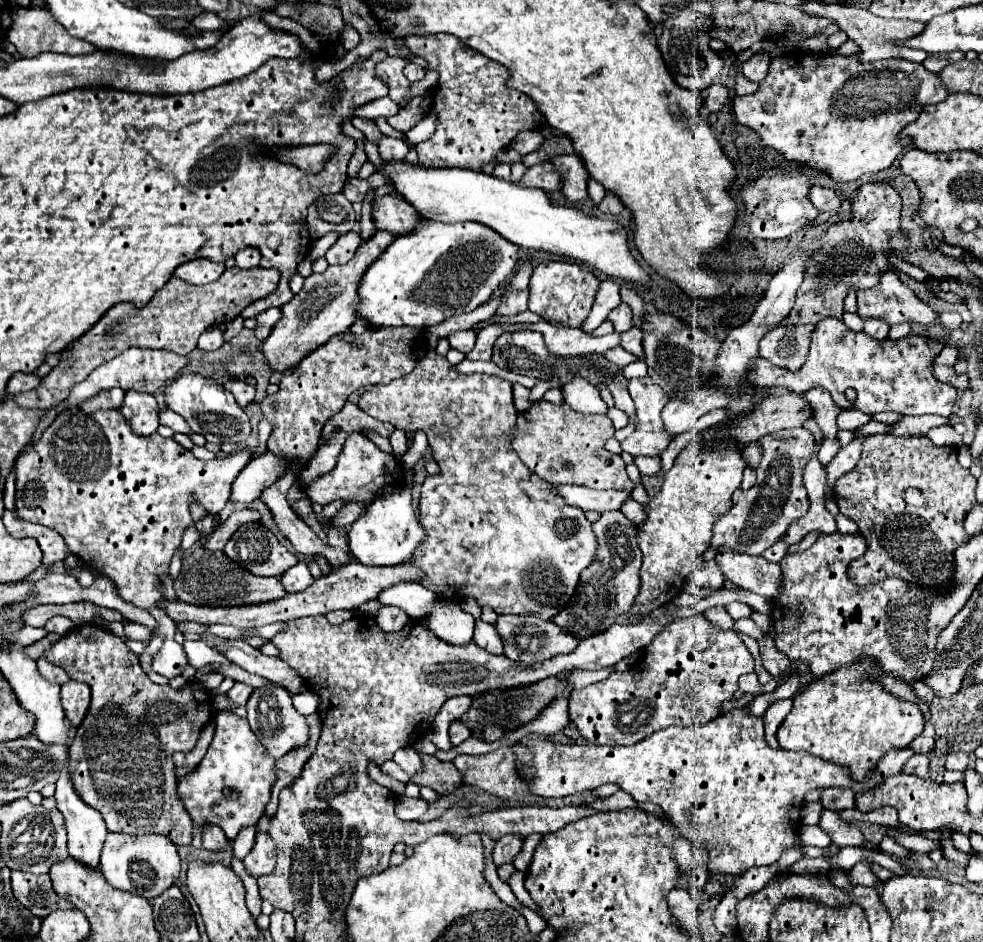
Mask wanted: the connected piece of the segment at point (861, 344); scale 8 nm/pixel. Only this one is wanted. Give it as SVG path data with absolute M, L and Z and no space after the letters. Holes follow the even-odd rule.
M826 318L822 320L814 330L812 330L812 340L810 340L810 354L800 368L800 372L784 372L784 368L776 368L768 364L764 358L756 358L752 362L752 368L748 368L748 382L754 386L782 386L788 388L796 394L804 394L806 390L814 386L826 388L834 402L840 408L846 410L860 410L864 414L878 414L878 412L898 412L898 414L938 414L944 418L950 418L952 406L956 402L956 388L950 388L948 384L942 384L934 378L932 366L938 358L938 354L944 348L944 340L932 340L920 334L910 332L908 336L900 340L878 340L872 336L866 336L866 332L852 332L840 318ZM846 388L856 390L856 400L846 398Z

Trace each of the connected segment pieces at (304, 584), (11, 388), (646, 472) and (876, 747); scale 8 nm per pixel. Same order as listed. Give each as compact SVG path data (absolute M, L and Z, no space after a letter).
M298 562L296 566L292 566L290 570L286 570L282 574L282 586L288 590L288 592L302 592L306 590L310 584L314 582L306 562Z
M18 372L18 374L14 374L14 376L10 378L6 390L8 390L10 394L18 394L18 392L24 392L24 390L34 388L36 384L40 384L40 380L42 380L42 378L38 378L36 374L24 374L24 372Z
M650 456L650 458L636 458L634 460L634 464L638 466L638 470L642 476L656 476L660 470L662 470L662 466L660 466L660 458L656 456Z
M860 660L860 664L848 664L848 668L802 684L792 698L792 712L778 728L778 744L786 750L806 750L824 760L846 764L852 778L862 780L880 756L890 748L908 746L924 730L918 706L888 692L880 682L882 674L884 670L876 668L872 660Z

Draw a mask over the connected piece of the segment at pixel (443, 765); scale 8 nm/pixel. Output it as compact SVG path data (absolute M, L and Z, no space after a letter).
M422 756L422 762L426 770L422 774L416 774L410 781L419 787L426 786L440 792L440 794L452 794L456 788L464 786L460 770L452 762L440 762L434 756Z

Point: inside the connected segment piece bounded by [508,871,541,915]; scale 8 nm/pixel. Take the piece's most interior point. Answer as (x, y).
(516, 882)

